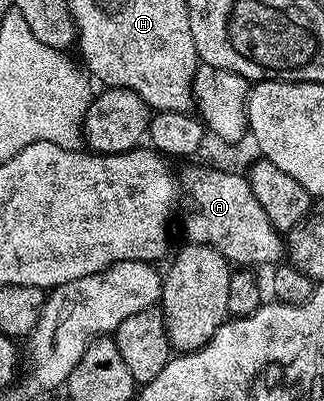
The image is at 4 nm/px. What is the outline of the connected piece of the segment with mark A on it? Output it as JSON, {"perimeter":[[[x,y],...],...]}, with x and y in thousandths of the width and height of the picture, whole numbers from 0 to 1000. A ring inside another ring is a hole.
{"perimeter":[[[593,414],[571,429],[568,444],[562,434],[562,504],[568,494],[568,596],[571,606],[596,603],[614,613],[654,613],[698,651],[728,668],[793,668],[790,663],[818,663],[836,668],[867,651],[883,633],[883,603],[870,591],[867,576],[846,569],[846,559],[833,559],[833,549],[821,549],[821,529],[809,529],[809,514],[796,509],[796,499],[784,499],[784,479],[765,459],[762,441],[750,431],[713,434],[704,424],[639,424],[630,414]]]}

